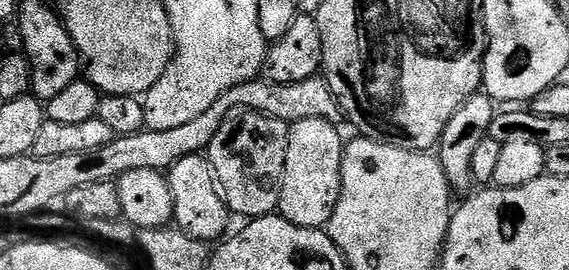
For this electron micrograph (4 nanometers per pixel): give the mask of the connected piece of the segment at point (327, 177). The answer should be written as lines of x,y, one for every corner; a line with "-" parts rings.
298,120
288,128
286,168
280,181
280,217
290,224
315,230
327,227
338,204
342,188
342,156
345,139
340,139
337,123
324,120

